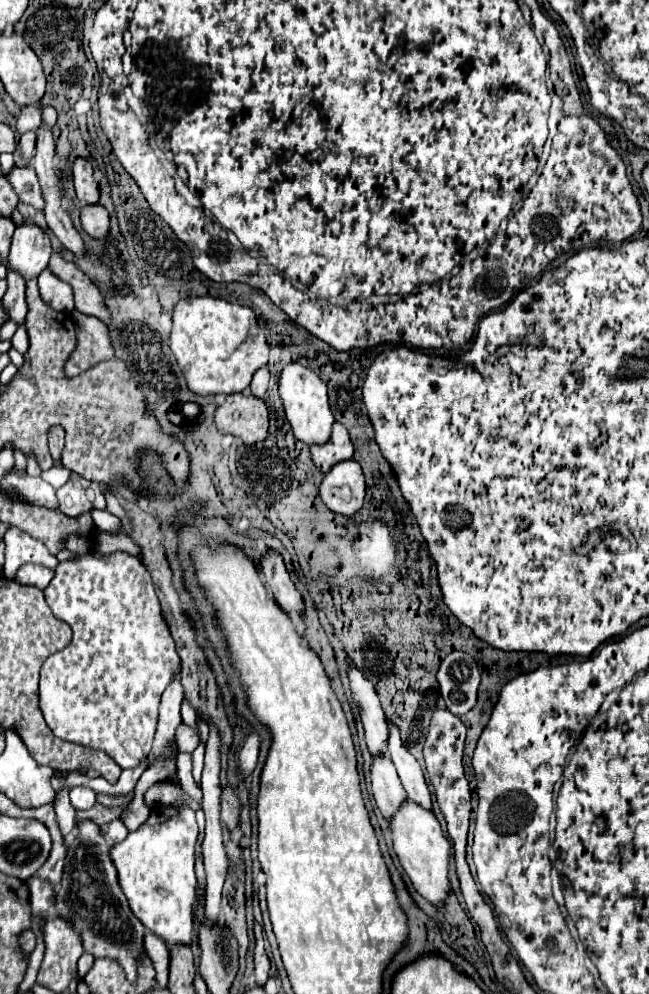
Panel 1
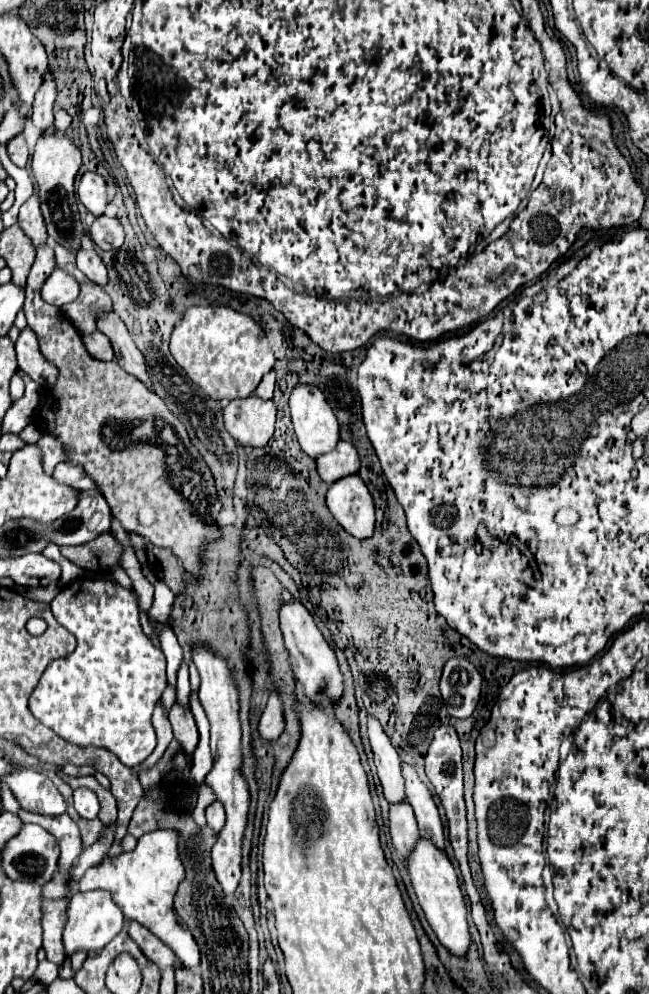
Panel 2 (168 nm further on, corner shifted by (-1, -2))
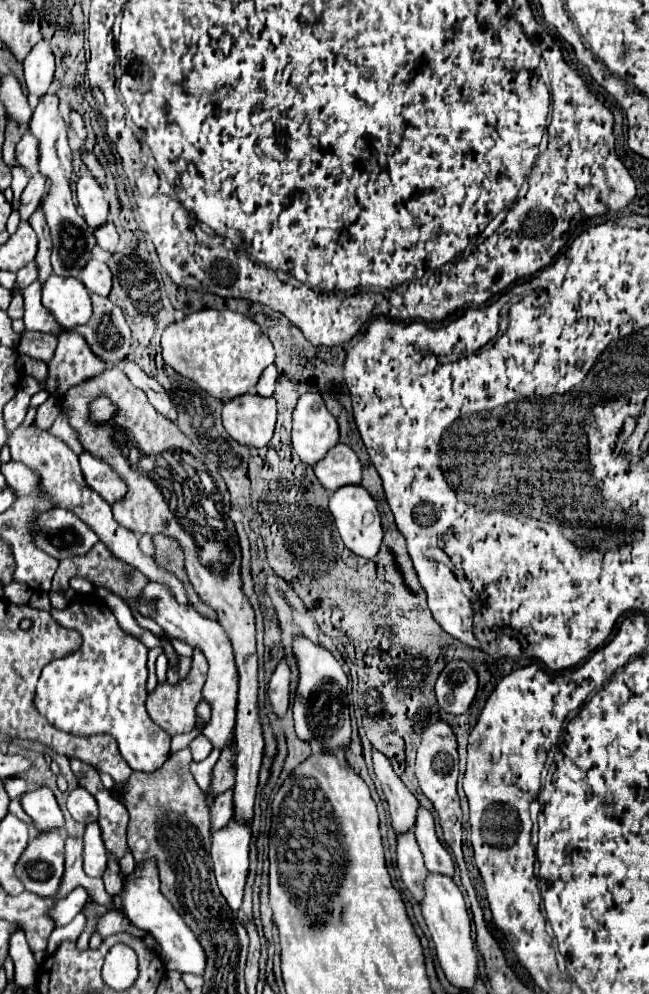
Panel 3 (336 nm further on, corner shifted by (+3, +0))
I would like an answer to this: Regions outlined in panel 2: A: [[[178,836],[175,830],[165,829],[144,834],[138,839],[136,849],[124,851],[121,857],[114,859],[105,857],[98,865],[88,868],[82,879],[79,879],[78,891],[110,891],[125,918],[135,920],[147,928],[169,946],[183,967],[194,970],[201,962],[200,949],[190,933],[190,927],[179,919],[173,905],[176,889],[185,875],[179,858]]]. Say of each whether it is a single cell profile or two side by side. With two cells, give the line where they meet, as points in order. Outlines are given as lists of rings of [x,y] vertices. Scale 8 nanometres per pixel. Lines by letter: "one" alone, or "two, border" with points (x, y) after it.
A: one

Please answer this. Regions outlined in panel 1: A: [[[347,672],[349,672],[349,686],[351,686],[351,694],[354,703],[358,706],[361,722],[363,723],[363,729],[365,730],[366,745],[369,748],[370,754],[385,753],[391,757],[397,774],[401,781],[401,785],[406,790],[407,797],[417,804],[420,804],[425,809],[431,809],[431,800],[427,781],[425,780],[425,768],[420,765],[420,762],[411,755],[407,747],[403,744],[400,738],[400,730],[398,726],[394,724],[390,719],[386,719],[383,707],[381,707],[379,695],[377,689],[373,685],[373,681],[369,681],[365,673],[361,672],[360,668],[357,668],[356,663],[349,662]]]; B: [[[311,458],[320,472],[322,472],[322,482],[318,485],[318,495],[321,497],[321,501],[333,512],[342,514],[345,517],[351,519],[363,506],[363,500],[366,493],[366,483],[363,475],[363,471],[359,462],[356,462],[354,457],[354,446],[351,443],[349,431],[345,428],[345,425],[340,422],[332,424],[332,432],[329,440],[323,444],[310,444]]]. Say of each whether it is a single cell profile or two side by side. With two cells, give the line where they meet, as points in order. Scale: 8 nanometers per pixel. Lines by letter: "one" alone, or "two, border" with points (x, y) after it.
A: two, border (387, 719), (387, 736), (385, 752)
B: two, border (354, 458), (344, 459), (335, 463), (323, 474)

